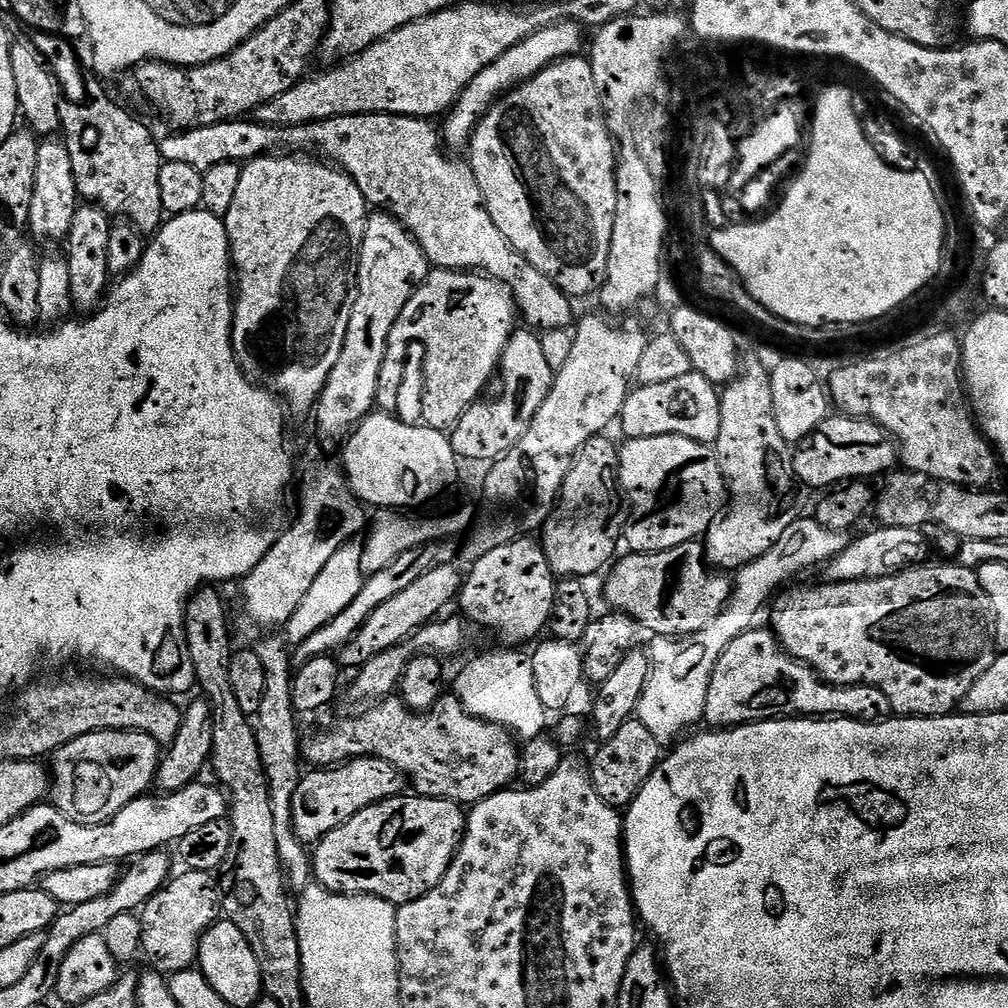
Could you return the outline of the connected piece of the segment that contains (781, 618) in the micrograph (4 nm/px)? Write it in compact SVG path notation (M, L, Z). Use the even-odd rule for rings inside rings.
M956 562L931 564L862 580L832 580L828 584L808 584L805 588L785 587L770 604L771 631L796 660L816 669L822 680L841 686L874 686L890 698L893 713L901 717L955 713L970 686L974 686L996 660L996 615L990 594L986 594L973 569Z

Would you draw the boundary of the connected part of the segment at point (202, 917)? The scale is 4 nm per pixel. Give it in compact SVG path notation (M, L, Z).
M184 870L181 876L175 876L149 897L138 912L142 922L140 946L143 955L148 955L157 964L153 965L164 974L178 972L197 963L199 940L205 929L216 922L220 908L220 890L213 873Z

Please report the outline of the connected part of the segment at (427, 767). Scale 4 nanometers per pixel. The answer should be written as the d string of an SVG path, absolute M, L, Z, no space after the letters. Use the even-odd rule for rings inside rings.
M396 694L377 699L365 707L368 708L365 712L338 721L329 732L320 732L309 740L307 737L302 744L303 759L307 763L309 760L312 766L335 766L357 756L377 756L378 759L393 764L407 779L409 776L416 787L413 789L419 795L442 796L461 806L476 804L487 796L507 789L511 785L508 783L519 777L521 745L503 724L472 715L464 708L459 695L451 695L441 694L430 707L416 711L409 708Z

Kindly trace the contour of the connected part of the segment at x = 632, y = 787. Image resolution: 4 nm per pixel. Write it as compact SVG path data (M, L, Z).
M638 718L627 720L622 730L618 730L612 738L603 741L599 746L601 748L597 750L596 757L591 757L590 760L592 784L606 803L617 810L627 809L660 763L662 746Z

